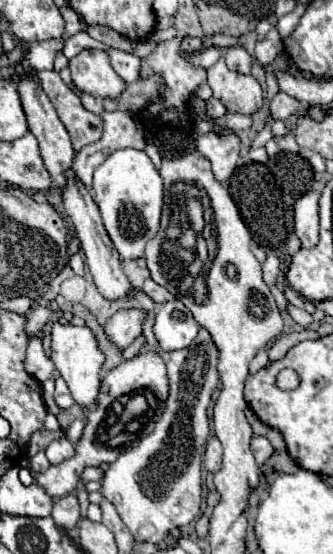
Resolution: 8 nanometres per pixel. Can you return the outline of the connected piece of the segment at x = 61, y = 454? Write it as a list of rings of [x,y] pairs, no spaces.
[[[59,439],[59,441],[53,441],[53,443],[47,447],[45,453],[47,453],[47,459],[49,459],[53,465],[57,465],[57,463],[61,463],[61,461],[71,459],[71,457],[75,455],[75,447],[73,447],[73,443],[67,441],[67,439]]]

